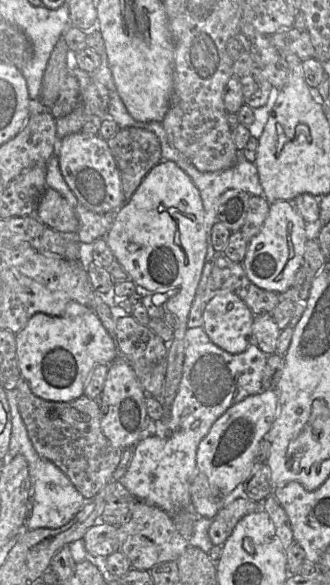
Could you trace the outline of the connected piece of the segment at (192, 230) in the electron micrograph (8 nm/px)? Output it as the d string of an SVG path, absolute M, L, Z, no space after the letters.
M162 160L144 177L131 198L125 201L113 214L112 225L104 238L116 260L130 275L131 281L133 281L136 286L141 286L155 294L165 295L164 303L159 306L173 313L176 318L176 324L173 328L173 337L168 343L164 382L160 394L156 396L156 399L165 410L165 416L160 420L156 420L155 435L153 435L160 438L169 438L170 406L175 398L182 378L188 315L207 253L204 208L198 188L187 173L175 162Z

